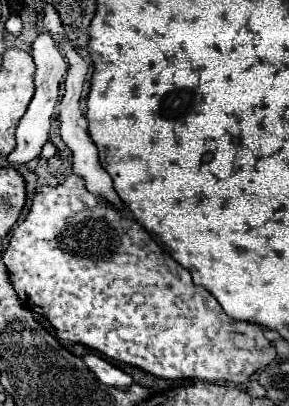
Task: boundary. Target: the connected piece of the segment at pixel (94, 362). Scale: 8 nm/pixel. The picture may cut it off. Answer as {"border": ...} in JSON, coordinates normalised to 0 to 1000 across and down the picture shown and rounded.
{"border":[[[298,872],[284,877],[291,897],[339,926],[339,936],[353,946],[374,946],[374,951],[401,951],[401,956],[422,956],[436,961],[443,951],[457,951],[457,926],[436,921],[429,911],[415,911],[408,901],[394,901],[388,892],[332,877],[332,872]]]}

